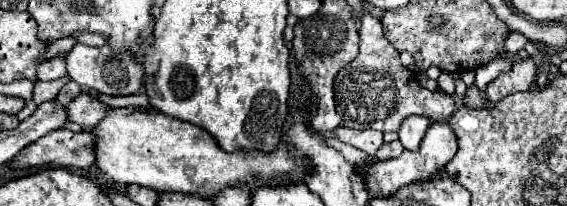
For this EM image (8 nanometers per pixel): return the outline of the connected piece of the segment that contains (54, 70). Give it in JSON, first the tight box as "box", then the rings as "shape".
{"box":[37,57,65,81],"shape":[[[57,57],[51,61],[45,61],[37,67],[37,79],[39,81],[53,81],[59,77],[65,77],[65,57]]]}

